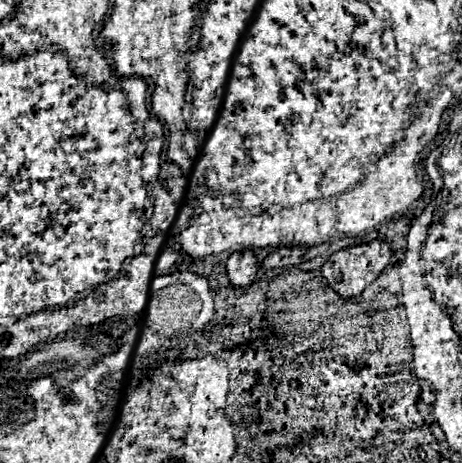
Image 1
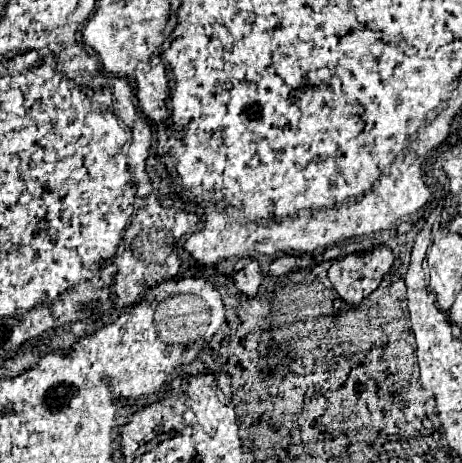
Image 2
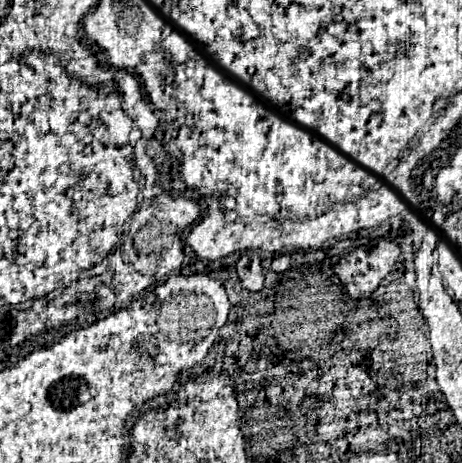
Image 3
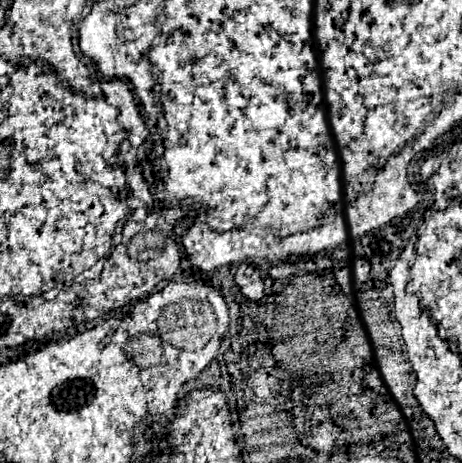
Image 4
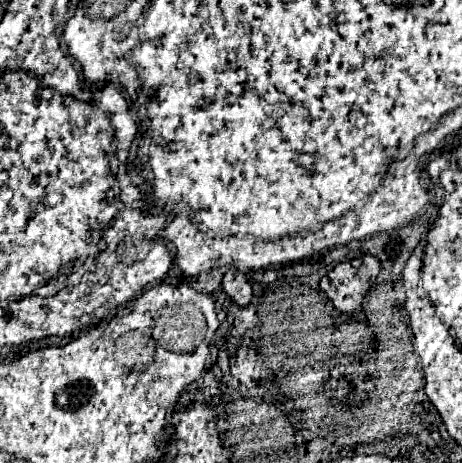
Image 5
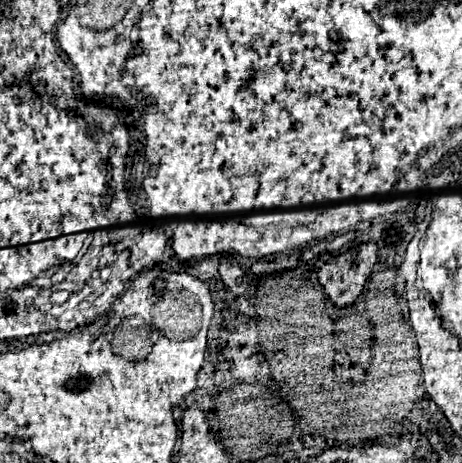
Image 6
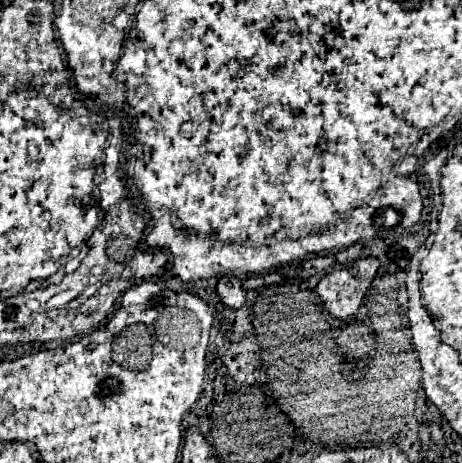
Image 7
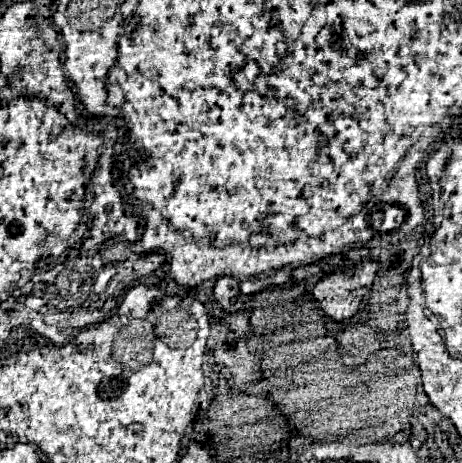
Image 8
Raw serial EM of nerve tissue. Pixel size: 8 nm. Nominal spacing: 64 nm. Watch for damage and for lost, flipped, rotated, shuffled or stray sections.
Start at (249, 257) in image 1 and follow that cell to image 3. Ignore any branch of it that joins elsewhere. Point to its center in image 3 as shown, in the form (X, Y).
(250, 268)

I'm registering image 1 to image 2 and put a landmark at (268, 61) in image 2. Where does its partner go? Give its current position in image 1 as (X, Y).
(253, 55)

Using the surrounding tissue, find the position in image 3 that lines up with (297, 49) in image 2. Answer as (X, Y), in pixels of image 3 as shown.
(284, 62)

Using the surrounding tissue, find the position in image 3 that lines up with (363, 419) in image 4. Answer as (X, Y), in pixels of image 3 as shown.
(363, 411)

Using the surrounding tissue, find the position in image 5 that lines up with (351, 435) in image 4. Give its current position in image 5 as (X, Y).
(343, 437)

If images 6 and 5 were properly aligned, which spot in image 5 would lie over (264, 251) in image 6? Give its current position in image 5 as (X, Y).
(265, 263)

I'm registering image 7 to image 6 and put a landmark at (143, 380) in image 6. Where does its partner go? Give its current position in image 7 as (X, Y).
(144, 390)

